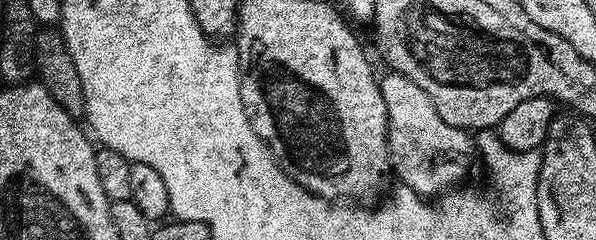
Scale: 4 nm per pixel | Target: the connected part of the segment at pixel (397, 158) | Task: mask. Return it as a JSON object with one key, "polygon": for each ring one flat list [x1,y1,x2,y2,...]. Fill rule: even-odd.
{"polygon":[[387,72,387,75,379,78,379,87,381,96,385,96,387,143,391,153,391,168,394,177,399,177,398,181,402,185,413,188,413,192,417,192,422,198,428,200,434,200,440,194,458,187,462,183,459,181,466,176,471,161,476,161,476,139,466,130,453,128,453,124,445,124,445,120,441,120,441,115,437,112,437,108,433,108,433,100,429,100,429,96,425,96,425,92,421,92,421,88,417,88,417,84,413,84,413,80,394,72]]}

